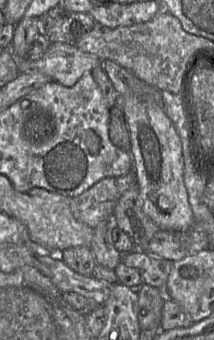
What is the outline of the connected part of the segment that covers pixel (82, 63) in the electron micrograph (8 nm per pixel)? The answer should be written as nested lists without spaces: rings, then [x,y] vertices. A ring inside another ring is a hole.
[[[51,43],[41,58],[25,58],[18,64],[20,73],[40,72],[64,86],[73,86],[88,71],[102,65],[96,55],[84,52],[75,45]]]

